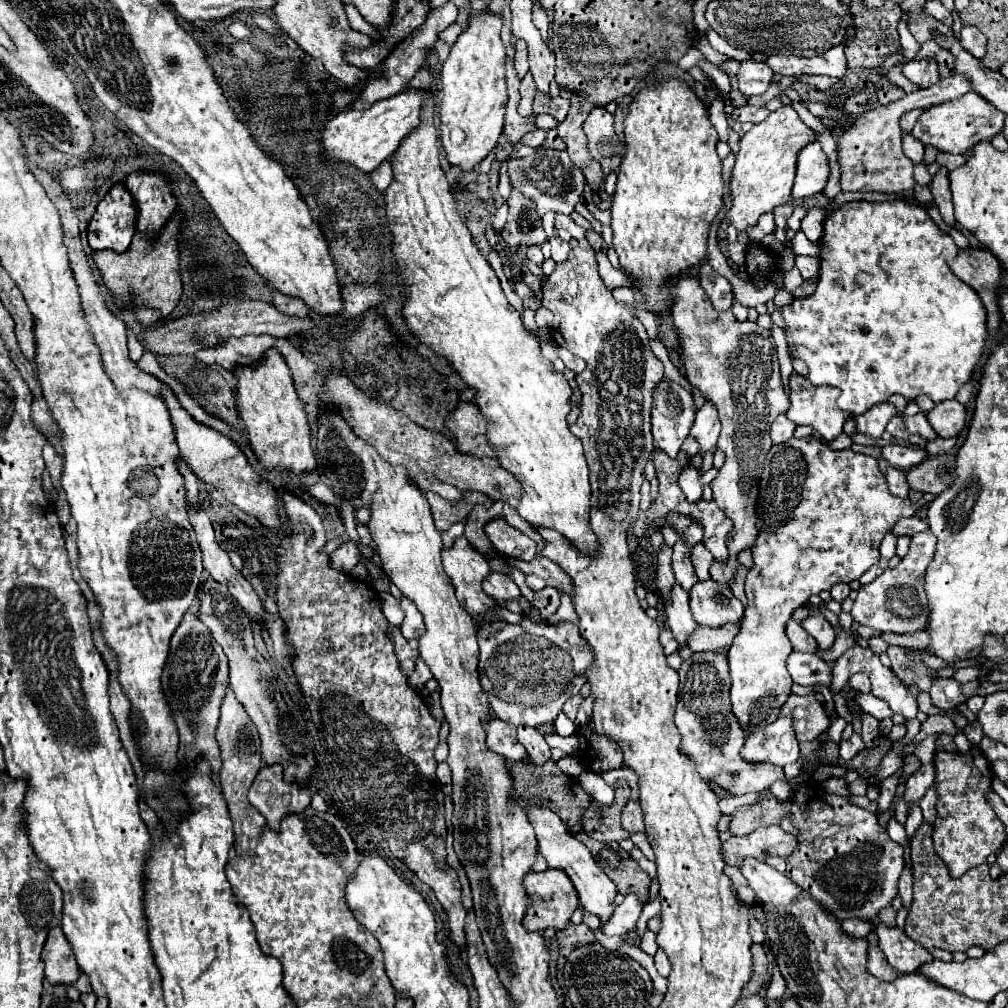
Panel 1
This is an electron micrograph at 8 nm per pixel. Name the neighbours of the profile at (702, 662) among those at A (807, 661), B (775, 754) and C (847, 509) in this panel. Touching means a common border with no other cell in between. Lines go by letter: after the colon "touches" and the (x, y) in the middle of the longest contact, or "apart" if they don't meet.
A: apart
B: touches (755, 762)
C: touches (729, 697)

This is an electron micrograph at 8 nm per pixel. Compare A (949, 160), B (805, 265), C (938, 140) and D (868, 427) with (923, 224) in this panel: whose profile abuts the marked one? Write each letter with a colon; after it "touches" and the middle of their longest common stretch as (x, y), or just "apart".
A: apart
B: touches (819, 267)
C: apart
D: touches (871, 408)

